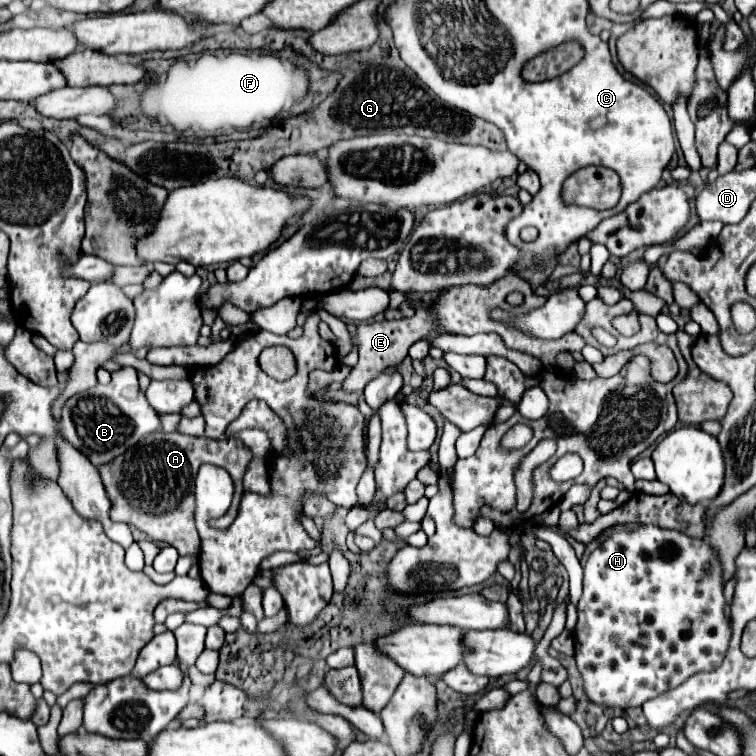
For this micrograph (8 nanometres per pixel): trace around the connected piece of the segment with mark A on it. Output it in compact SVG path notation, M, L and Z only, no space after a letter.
M154 432L146 440L132 446L122 456L114 458L108 464L98 466L106 494L112 502L110 518L114 522L132 524L138 530L146 532L152 540L166 542L178 550L180 556L194 554L194 480L202 464L214 464L224 468L234 480L234 500L228 512L220 518L210 520L212 528L228 528L238 512L242 498L242 478L252 454L238 438L212 440L212 438L194 438L180 432Z

